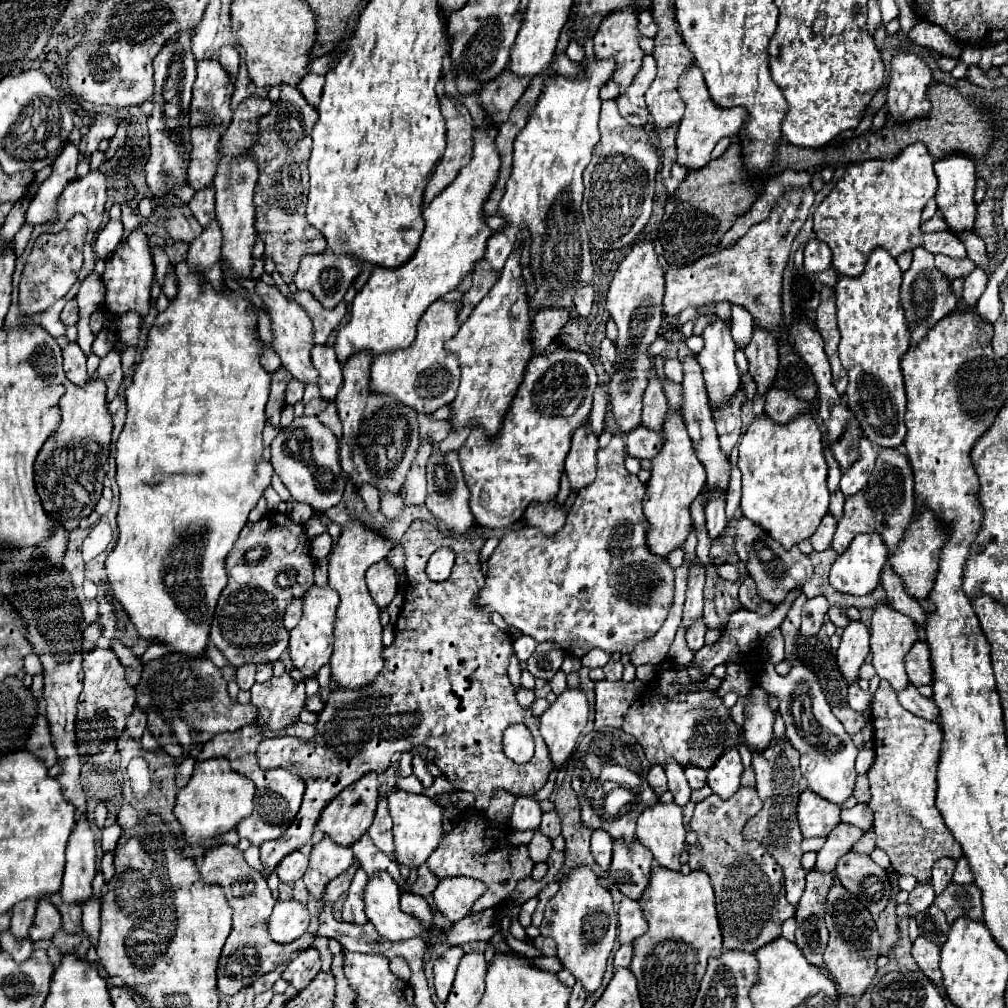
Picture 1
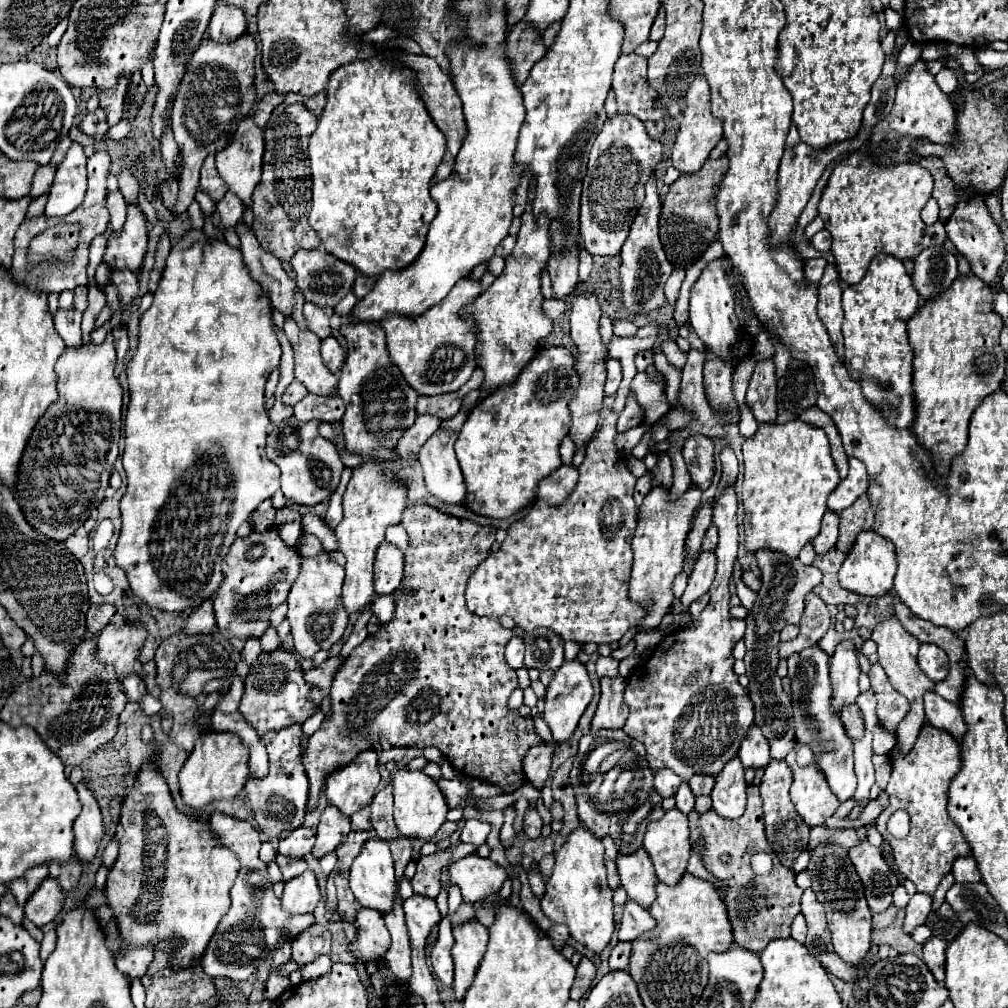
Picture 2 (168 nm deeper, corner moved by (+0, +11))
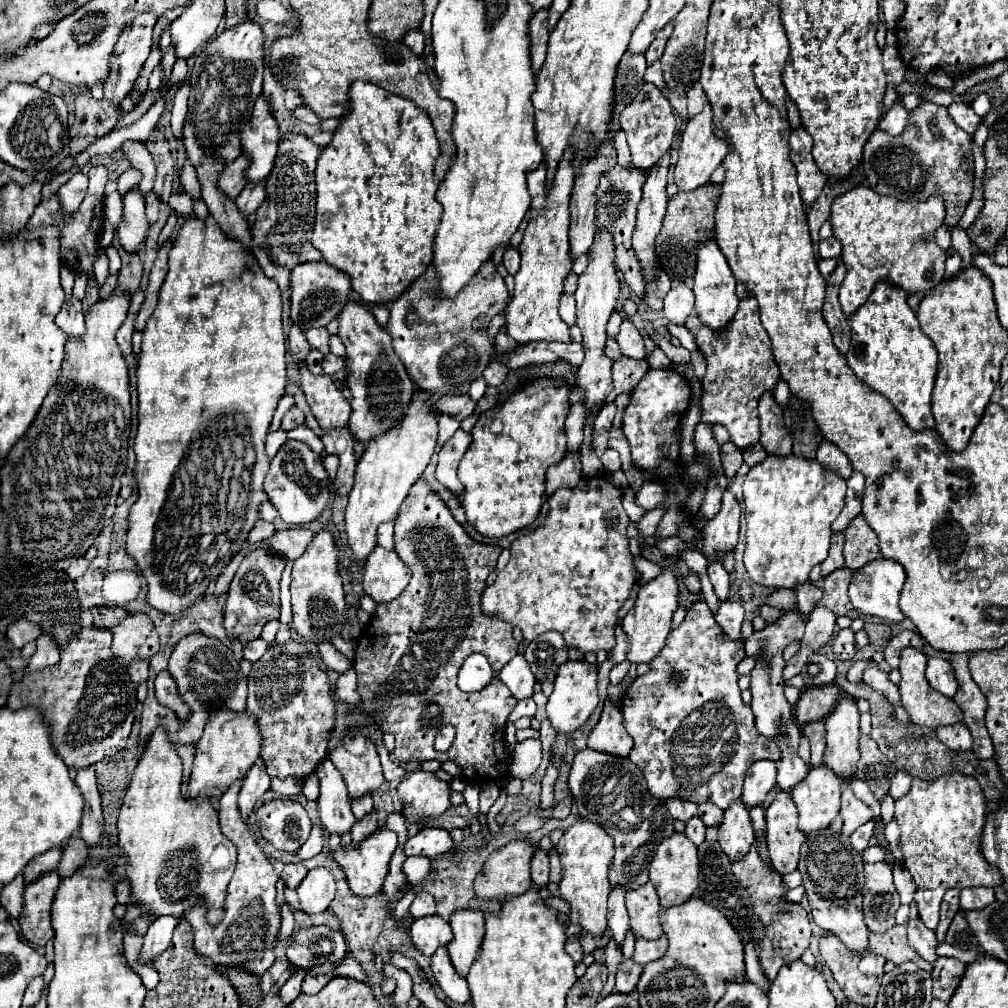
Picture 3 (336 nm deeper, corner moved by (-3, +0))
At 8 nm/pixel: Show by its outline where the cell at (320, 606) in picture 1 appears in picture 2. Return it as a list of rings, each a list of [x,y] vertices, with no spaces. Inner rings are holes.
[[[321,552],[315,558],[301,558],[301,572],[287,598],[287,618],[291,622],[291,634],[299,656],[311,658],[319,650],[329,650],[337,640],[341,640],[347,628],[347,612],[341,602],[343,578],[343,566],[339,566],[327,552]]]

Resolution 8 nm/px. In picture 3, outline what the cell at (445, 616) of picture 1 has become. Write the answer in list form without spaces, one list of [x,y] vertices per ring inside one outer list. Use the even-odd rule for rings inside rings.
[[[420,479],[404,499],[402,511],[394,521],[394,537],[396,553],[412,569],[412,579],[406,591],[394,599],[394,603],[378,605],[376,615],[358,637],[354,669],[358,675],[360,703],[348,711],[352,729],[368,727],[372,731],[392,733],[396,737],[394,753],[400,761],[454,761],[460,769],[466,769],[462,771],[462,777],[468,785],[482,787],[486,783],[500,783],[504,777],[508,779],[510,749],[504,743],[504,727],[512,709],[516,707],[516,699],[512,697],[510,689],[498,681],[498,673],[518,653],[518,643],[512,639],[512,627],[506,621],[486,619],[486,615],[482,615],[478,595],[482,593],[482,587],[486,587],[488,575],[496,569],[502,547],[484,545],[468,537],[464,527],[452,517],[448,507],[424,479]],[[472,653],[482,653],[488,657],[494,671],[494,681],[490,681],[478,693],[464,693],[458,689],[456,681],[462,663]],[[444,725],[452,725],[456,729],[456,741],[446,753],[440,753],[434,749],[434,737]]]

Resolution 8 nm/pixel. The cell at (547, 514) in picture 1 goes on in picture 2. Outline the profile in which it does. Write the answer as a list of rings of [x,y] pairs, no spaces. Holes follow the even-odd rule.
[[[561,464],[551,476],[547,476],[539,482],[537,498],[547,500],[553,506],[559,506],[567,498],[569,490],[575,488],[577,476],[579,476],[577,468],[573,468],[571,464]]]

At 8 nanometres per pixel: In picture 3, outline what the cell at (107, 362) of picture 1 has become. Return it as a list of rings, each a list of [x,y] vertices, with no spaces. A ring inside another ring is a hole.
[[[128,315],[126,321],[122,323],[122,327],[118,329],[118,335],[116,335],[116,341],[118,341],[118,347],[122,351],[124,357],[130,357],[132,355],[132,333],[134,333],[134,319],[136,315]]]

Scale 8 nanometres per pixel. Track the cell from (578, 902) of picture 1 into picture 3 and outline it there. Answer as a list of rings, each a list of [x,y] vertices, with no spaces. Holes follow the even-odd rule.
[[[578,821],[564,833],[556,849],[560,853],[560,863],[562,863],[562,881],[558,885],[558,897],[570,905],[568,921],[570,925],[578,925],[582,933],[590,933],[592,937],[598,939],[608,929],[606,899],[610,893],[608,871],[610,871],[610,861],[614,857],[614,841],[596,823]]]

